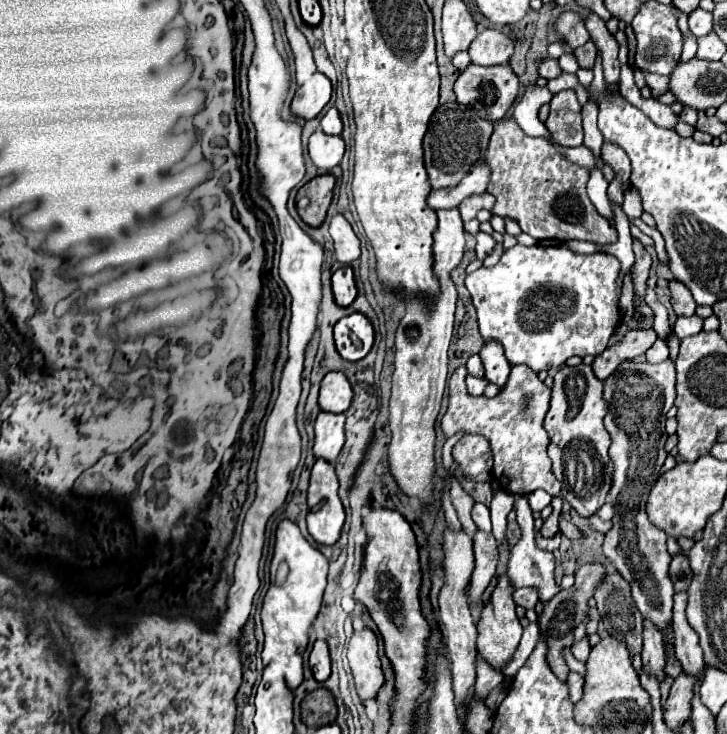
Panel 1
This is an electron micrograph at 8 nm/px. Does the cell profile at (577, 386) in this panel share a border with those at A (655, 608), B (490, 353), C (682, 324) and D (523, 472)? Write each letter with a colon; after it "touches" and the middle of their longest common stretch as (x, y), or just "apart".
A: touches (603, 421)
B: apart
C: apart
D: touches (549, 443)

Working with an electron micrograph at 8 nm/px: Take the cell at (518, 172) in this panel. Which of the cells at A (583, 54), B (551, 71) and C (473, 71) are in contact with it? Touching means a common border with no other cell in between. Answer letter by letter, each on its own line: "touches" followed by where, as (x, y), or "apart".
A: apart
B: apart
C: touches (501, 119)

